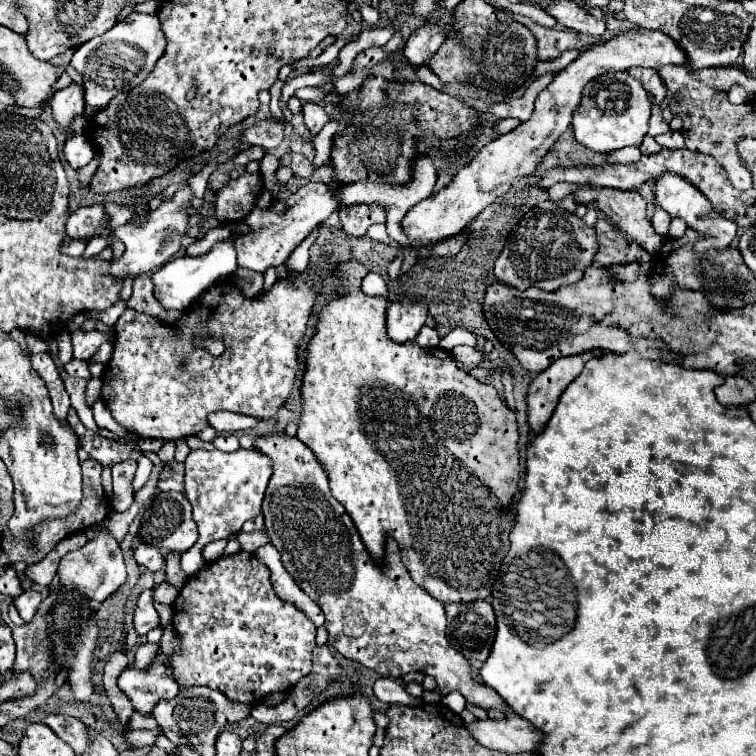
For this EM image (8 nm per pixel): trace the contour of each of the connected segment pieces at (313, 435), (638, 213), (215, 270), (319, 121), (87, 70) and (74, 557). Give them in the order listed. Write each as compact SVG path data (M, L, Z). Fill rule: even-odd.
M349 262L341 266L339 276L343 278L343 286L349 290L343 298L327 304L319 312L317 334L309 342L309 356L307 356L307 372L303 378L303 416L299 420L297 438L307 444L321 466L325 468L331 484L331 494L345 506L347 514L351 516L353 524L359 528L361 540L369 550L371 558L381 564L385 558L385 538L391 536L399 548L409 574L413 580L425 588L433 598L441 600L443 604L451 602L477 602L487 600L493 590L493 582L501 576L501 562L509 552L509 534L515 526L515 514L511 510L513 498L521 492L521 460L519 460L519 428L515 412L499 398L497 390L489 384L481 384L469 372L455 366L455 358L451 352L441 348L421 348L417 342L397 344L387 338L385 332L385 310L387 300L383 296L367 296L361 292L361 280L367 276L367 268L359 262Z
M581 186L573 192L575 196L575 204L589 204L595 202L601 212L609 214L609 218L617 224L617 228L621 230L623 236L635 240L637 244L641 244L649 254L657 254L663 244L665 244L665 238L659 236L653 228L651 228L651 222L647 220L647 214L645 214L645 208L647 208L647 202L643 196L639 196L637 192L629 192L629 190L615 190L615 188L589 188L589 186Z
M233 236L225 242L215 244L205 256L179 256L155 270L151 274L151 280L155 284L155 298L161 302L161 306L167 310L185 310L189 308L189 304L193 304L193 300L197 300L197 296L201 296L201 292L205 292L205 288L209 288L209 284L213 284L213 280L223 280L225 276L231 276L237 270L235 250L231 242Z
M305 104L303 106L303 116L305 116L305 126L309 132L317 134L329 120L329 116L325 114L325 110L319 104Z
M131 12L127 18L119 20L109 32L91 38L79 46L71 58L71 66L83 76L85 82L85 102L103 110L111 98L121 92L133 90L141 84L155 68L157 60L165 52L165 34L161 32L157 16Z
M101 532L95 540L89 540L85 546L81 546L81 548L65 554L61 558L61 562L59 562L57 576L59 576L59 582L63 586L77 588L85 596L89 596L91 600L97 600L97 602L107 600L127 580L127 572L125 572L121 548L119 548L117 540L109 532Z

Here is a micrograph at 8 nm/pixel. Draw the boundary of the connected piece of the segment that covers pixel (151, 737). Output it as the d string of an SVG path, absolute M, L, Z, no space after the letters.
M129 728L129 732L125 734L129 750L139 750L143 746L153 746L159 732L161 730L133 730L133 728Z

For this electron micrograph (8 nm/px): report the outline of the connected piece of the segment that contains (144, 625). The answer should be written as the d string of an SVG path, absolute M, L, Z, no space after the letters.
M145 590L141 596L139 596L139 602L137 602L137 608L135 608L135 630L137 634L145 636L147 632L151 632L153 628L159 626L159 614L153 606L153 590Z

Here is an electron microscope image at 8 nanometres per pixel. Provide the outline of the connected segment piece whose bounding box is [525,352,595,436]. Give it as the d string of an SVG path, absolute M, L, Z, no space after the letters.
M593 352L559 358L535 380L531 380L525 400L527 400L527 422L533 430L533 436L543 432L545 424L555 412L559 396L563 394L567 384L571 384L581 374L587 360L591 358L595 358Z

